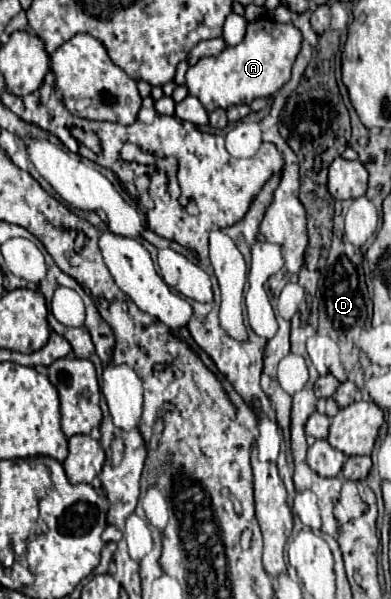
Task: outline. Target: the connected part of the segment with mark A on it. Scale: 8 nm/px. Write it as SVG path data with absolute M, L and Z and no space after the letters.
M270 16L258 18L248 24L246 36L240 44L228 46L218 56L210 56L188 68L188 94L196 96L208 112L216 108L228 110L236 104L250 104L254 98L268 98L290 80L290 72L300 52L300 44L302 34L292 24L274 22Z

